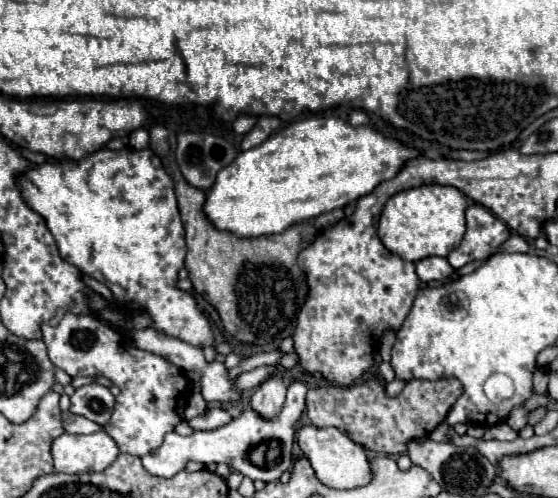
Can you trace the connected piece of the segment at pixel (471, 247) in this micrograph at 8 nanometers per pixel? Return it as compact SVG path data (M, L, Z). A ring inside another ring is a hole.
M481 204L467 208L467 232L461 244L447 254L449 264L457 270L467 262L489 258L509 238L509 228Z

